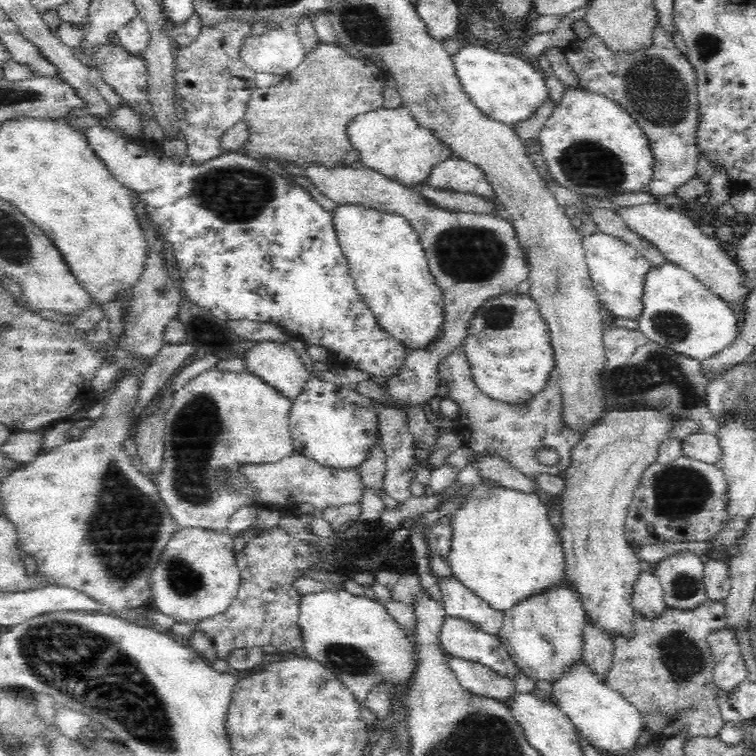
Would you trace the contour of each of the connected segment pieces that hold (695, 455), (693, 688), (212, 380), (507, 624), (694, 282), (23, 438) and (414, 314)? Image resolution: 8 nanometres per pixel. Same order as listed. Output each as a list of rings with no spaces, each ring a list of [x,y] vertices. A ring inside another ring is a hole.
[[[707,433],[690,434],[683,438],[683,455],[694,460],[716,465],[722,461],[724,449],[719,436]]]
[[[710,599],[689,611],[668,607],[664,616],[648,620],[637,614],[635,633],[632,639],[614,640],[613,666],[606,685],[614,694],[620,695],[626,704],[638,711],[642,726],[653,732],[655,737],[672,738],[686,734],[684,742],[692,738],[718,738],[727,723],[720,713],[720,704],[728,700],[728,691],[714,680],[715,660],[711,654],[709,636],[726,627],[724,603]]]
[[[208,369],[176,391],[174,406],[166,416],[165,452],[161,470],[152,477],[158,498],[178,527],[201,527],[226,531],[232,516],[241,508],[260,503],[261,489],[245,475],[245,468],[274,464],[294,454],[294,441],[289,430],[293,402],[279,395],[259,376],[248,372]]]
[[[566,582],[556,591],[534,595],[530,600],[520,602],[516,607],[503,612],[503,623],[497,634],[501,646],[524,675],[534,682],[546,680],[553,686],[564,679],[583,660],[585,645],[586,615],[582,605],[576,601],[574,591],[566,587]]]
[[[666,262],[651,267],[645,280],[645,311],[639,329],[647,339],[693,359],[704,360],[724,350],[739,332],[742,315],[692,273]]]
[[[18,432],[12,433],[2,445],[1,452],[8,459],[18,463],[18,467],[25,467],[44,454],[44,432]]]
[[[339,205],[332,213],[339,245],[348,261],[350,278],[368,308],[375,314],[378,326],[390,338],[398,340],[404,348],[411,348],[412,351],[429,351],[436,346],[437,340],[445,335],[444,293],[430,272],[424,247],[410,224],[402,217],[378,214],[376,211],[362,210],[362,207]]]

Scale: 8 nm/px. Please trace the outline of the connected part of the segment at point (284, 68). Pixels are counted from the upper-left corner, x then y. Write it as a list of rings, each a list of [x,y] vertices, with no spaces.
[[[267,28],[263,35],[246,36],[241,57],[256,72],[285,75],[292,72],[306,56],[296,33]]]

